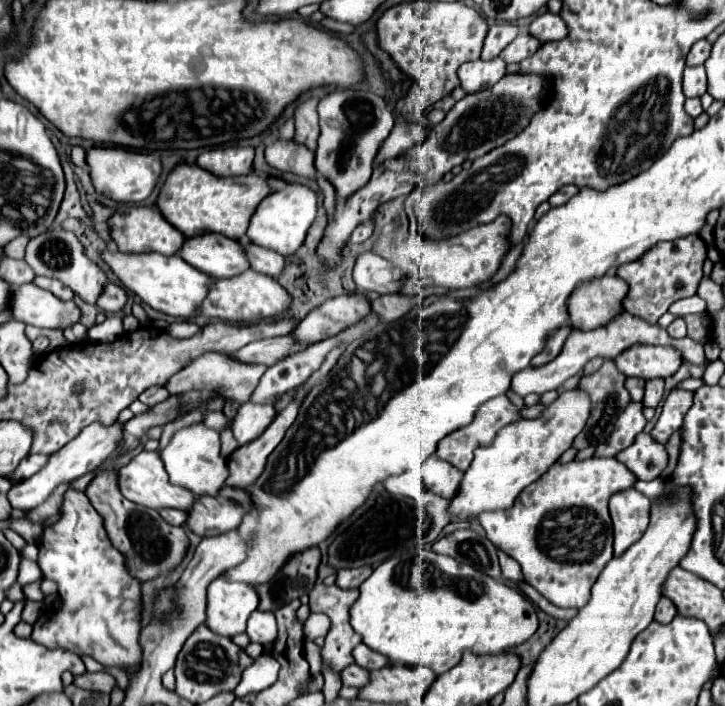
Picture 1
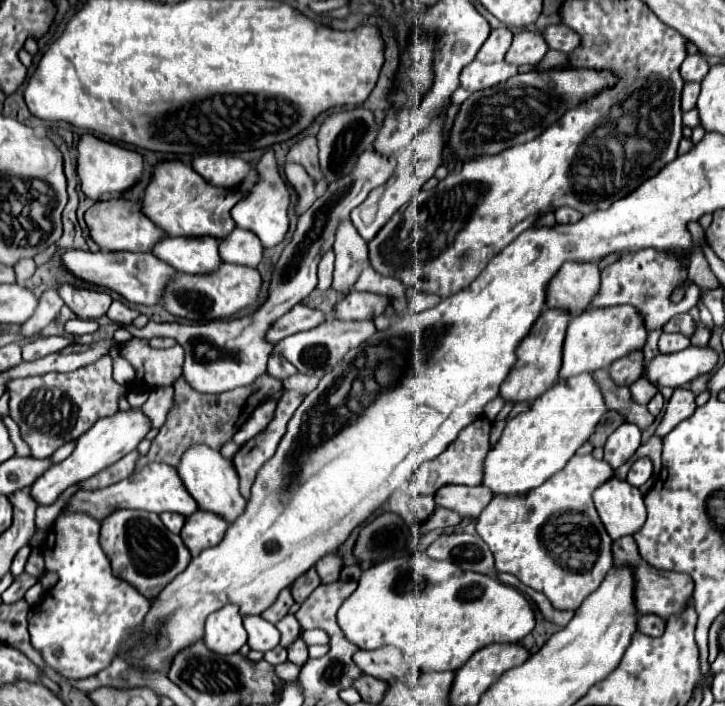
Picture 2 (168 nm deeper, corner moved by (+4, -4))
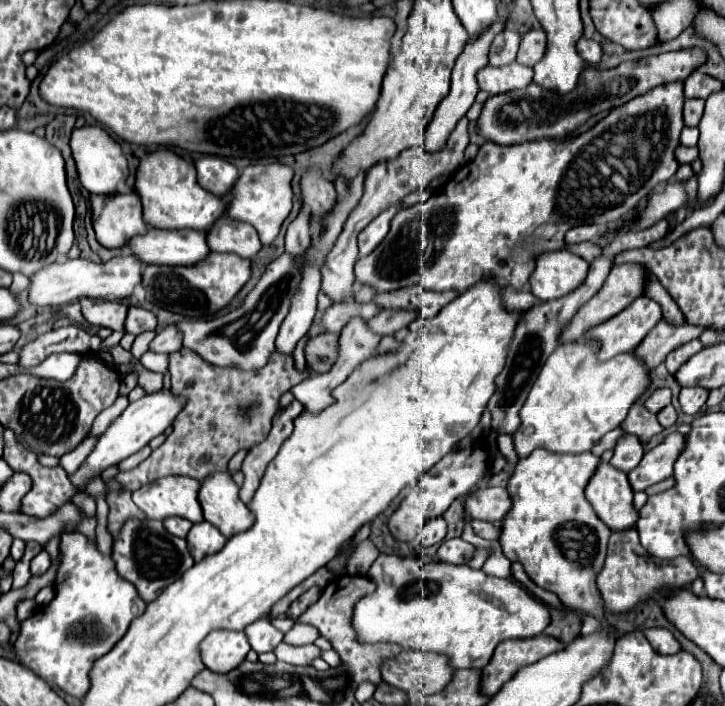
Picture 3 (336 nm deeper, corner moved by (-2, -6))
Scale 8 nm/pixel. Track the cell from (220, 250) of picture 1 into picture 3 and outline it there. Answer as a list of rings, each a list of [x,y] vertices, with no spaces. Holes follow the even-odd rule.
[[[152,228],[146,234],[132,236],[126,244],[130,252],[144,264],[168,264],[168,266],[192,266],[208,254],[206,232],[200,230],[160,230]]]

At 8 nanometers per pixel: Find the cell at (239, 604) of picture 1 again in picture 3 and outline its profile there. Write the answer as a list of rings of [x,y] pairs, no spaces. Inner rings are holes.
[[[232,630],[210,632],[198,646],[204,666],[216,674],[228,674],[230,670],[238,668],[244,662],[248,650],[250,644],[244,632]]]

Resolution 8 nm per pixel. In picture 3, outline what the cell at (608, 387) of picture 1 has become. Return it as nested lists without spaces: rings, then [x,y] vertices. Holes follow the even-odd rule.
[[[662,318],[644,338],[644,342],[640,342],[640,346],[634,350],[636,356],[644,358],[644,362],[648,364],[650,370],[654,370],[658,364],[662,364],[666,360],[666,356],[676,350],[678,346],[698,338],[704,332],[702,326],[694,326],[694,324],[670,324],[666,318]]]

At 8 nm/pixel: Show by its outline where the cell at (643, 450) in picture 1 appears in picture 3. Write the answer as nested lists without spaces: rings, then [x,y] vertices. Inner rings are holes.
[[[672,432],[666,436],[662,444],[644,454],[642,462],[628,472],[628,482],[634,492],[646,490],[652,484],[658,484],[674,474],[674,462],[682,454],[686,444],[686,436],[680,432]]]

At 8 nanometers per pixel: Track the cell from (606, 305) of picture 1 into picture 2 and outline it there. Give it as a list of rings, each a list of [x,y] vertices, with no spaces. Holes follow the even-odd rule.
[[[566,262],[562,274],[550,282],[548,308],[558,308],[570,316],[586,312],[600,290],[600,268],[598,264]]]

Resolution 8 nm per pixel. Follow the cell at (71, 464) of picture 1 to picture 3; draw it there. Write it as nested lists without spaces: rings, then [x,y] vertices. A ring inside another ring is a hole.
[[[162,388],[158,392],[152,392],[152,394],[146,394],[146,396],[142,396],[136,402],[130,402],[130,406],[124,410],[124,414],[100,436],[94,452],[86,458],[86,462],[74,474],[70,474],[72,476],[72,484],[76,484],[78,490],[84,490],[86,482],[94,474],[100,474],[102,470],[122,462],[130,454],[134,454],[140,448],[144,448],[152,438],[162,434],[174,422],[174,418],[180,414],[184,404],[186,404],[184,396],[176,396],[172,390],[166,390],[166,388]]]

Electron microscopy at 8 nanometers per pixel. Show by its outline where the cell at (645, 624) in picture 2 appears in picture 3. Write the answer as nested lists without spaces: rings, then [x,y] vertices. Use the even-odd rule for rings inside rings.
[[[650,628],[644,632],[644,636],[648,638],[650,646],[660,652],[660,654],[666,654],[666,656],[672,656],[672,654],[678,654],[680,652],[680,644],[676,642],[676,638],[672,636],[672,632],[664,630],[664,628]]]

